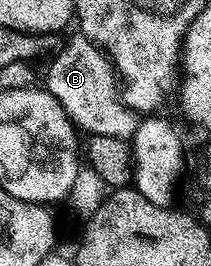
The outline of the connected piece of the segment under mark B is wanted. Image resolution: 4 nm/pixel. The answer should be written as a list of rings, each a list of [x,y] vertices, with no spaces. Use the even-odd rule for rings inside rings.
[[[74,32],[70,39],[65,39],[50,63],[45,89],[62,105],[79,131],[87,130],[90,136],[99,134],[133,139],[140,121],[139,115],[126,106],[113,62],[94,43],[89,42],[81,32]]]

